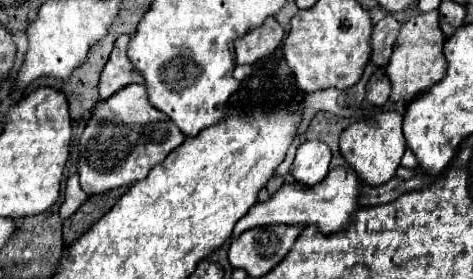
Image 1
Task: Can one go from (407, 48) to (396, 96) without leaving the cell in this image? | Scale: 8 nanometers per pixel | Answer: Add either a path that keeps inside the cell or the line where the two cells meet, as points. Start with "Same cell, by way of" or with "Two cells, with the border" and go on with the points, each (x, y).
Same cell, by way of (396, 71)

